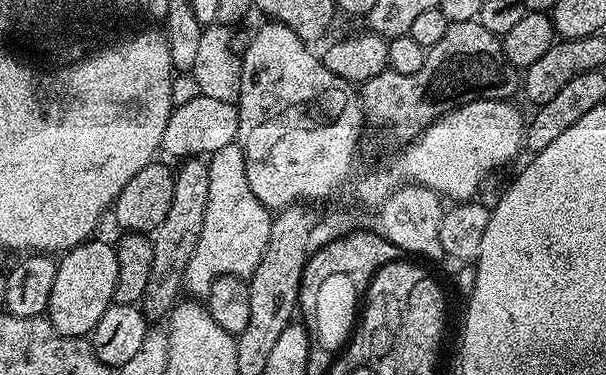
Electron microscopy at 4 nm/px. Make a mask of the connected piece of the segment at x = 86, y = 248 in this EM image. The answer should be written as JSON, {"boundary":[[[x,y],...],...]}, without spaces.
{"boundary":[[[89,240],[72,250],[63,251],[62,257],[56,263],[54,288],[50,292],[46,317],[62,336],[83,338],[91,335],[98,320],[102,320],[102,312],[113,305],[114,288],[118,284],[116,247],[111,241],[96,241]]]}

